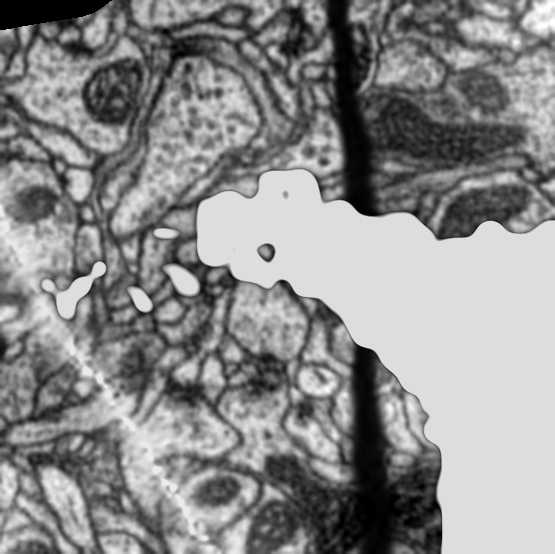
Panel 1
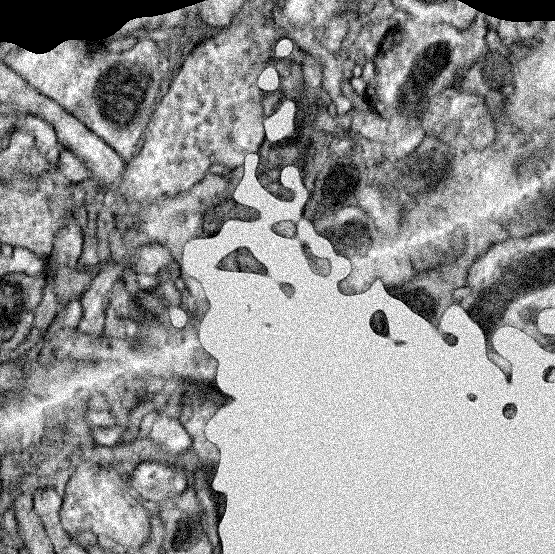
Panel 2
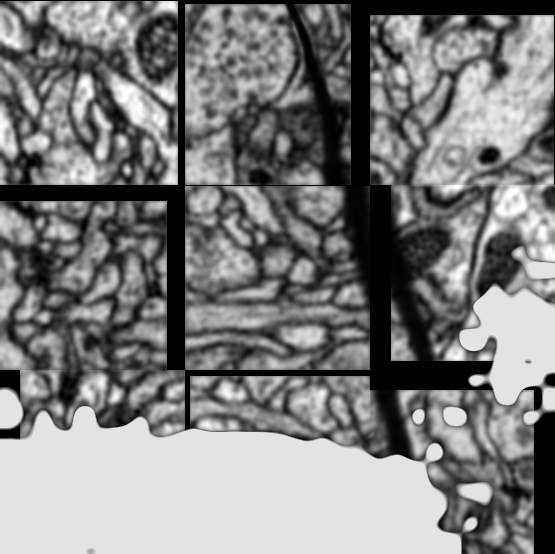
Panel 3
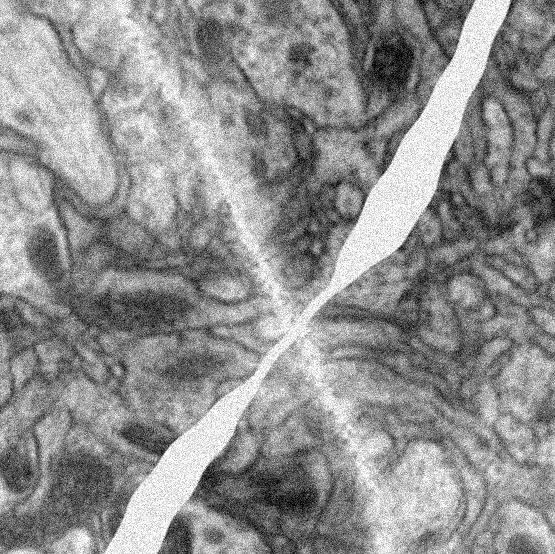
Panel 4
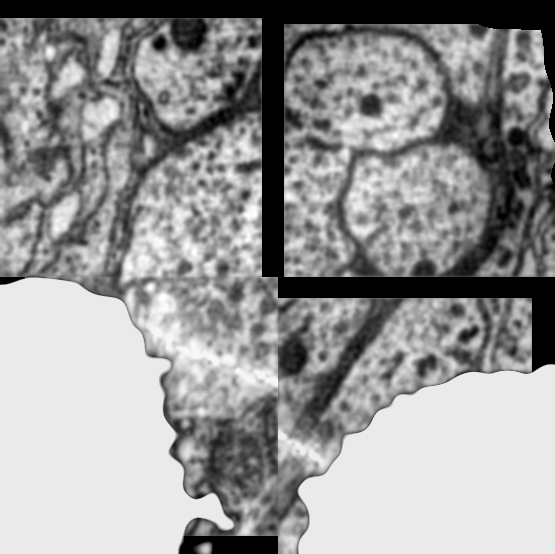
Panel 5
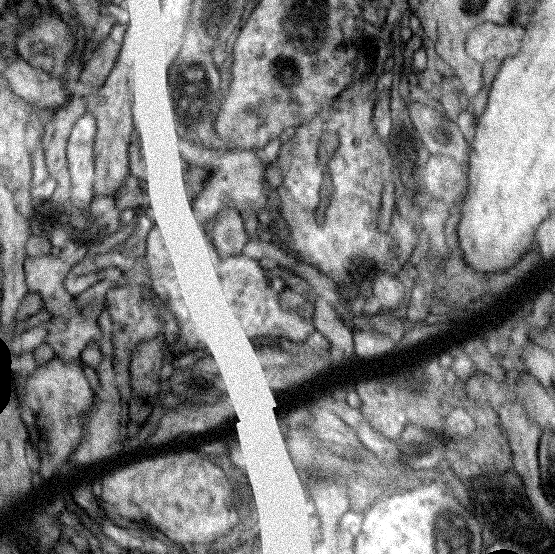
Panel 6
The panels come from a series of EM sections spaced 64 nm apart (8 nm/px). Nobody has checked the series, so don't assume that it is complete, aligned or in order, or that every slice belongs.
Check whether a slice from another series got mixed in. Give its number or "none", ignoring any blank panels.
5

